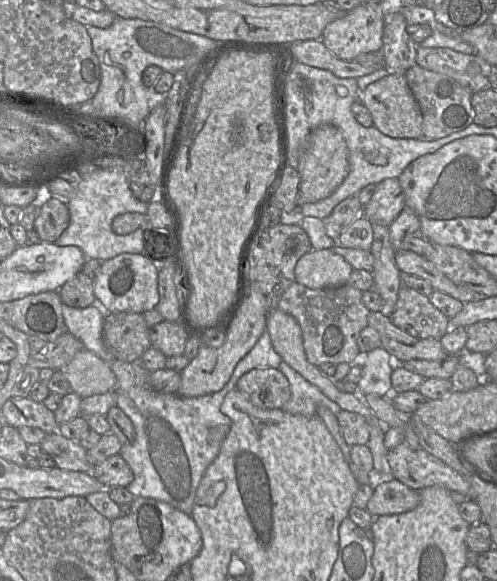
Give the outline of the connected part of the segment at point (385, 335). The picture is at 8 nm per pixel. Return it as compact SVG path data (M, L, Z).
M381 311L370 313L368 325L379 332L380 347L387 350L396 363L415 359L440 360L449 356L440 339L416 338L395 326Z

